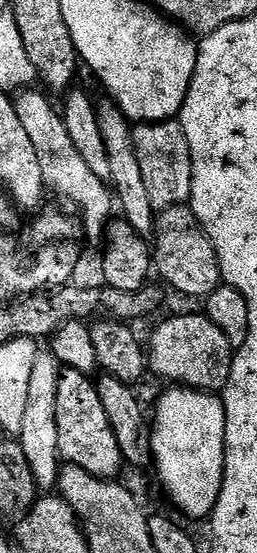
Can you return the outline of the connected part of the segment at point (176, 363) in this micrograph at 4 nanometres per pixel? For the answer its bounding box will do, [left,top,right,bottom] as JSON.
[148,312,235,394]

